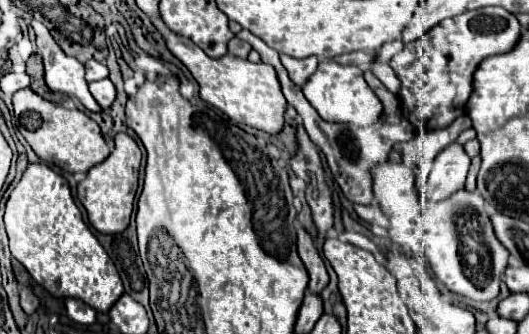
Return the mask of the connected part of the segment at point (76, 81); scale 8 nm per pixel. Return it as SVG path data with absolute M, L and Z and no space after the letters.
M32 20L32 28L36 32L36 44L44 60L44 72L46 72L46 84L52 92L64 92L76 96L88 110L98 112L100 106L88 92L88 82L84 80L84 64L76 58L70 58L64 54L64 50L56 44L48 28Z

